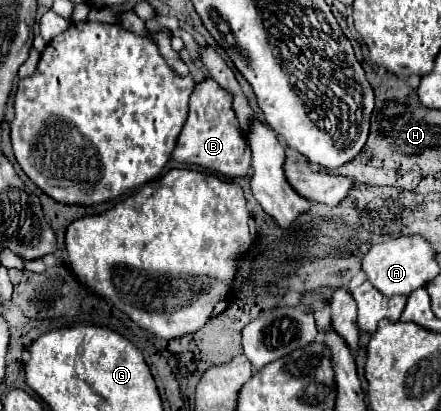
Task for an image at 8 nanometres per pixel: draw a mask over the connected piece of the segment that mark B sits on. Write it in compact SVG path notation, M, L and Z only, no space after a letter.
M214 79L196 83L190 95L190 109L182 133L178 135L172 159L184 165L202 165L226 177L244 177L250 173L250 147L240 131L232 109L232 97Z

